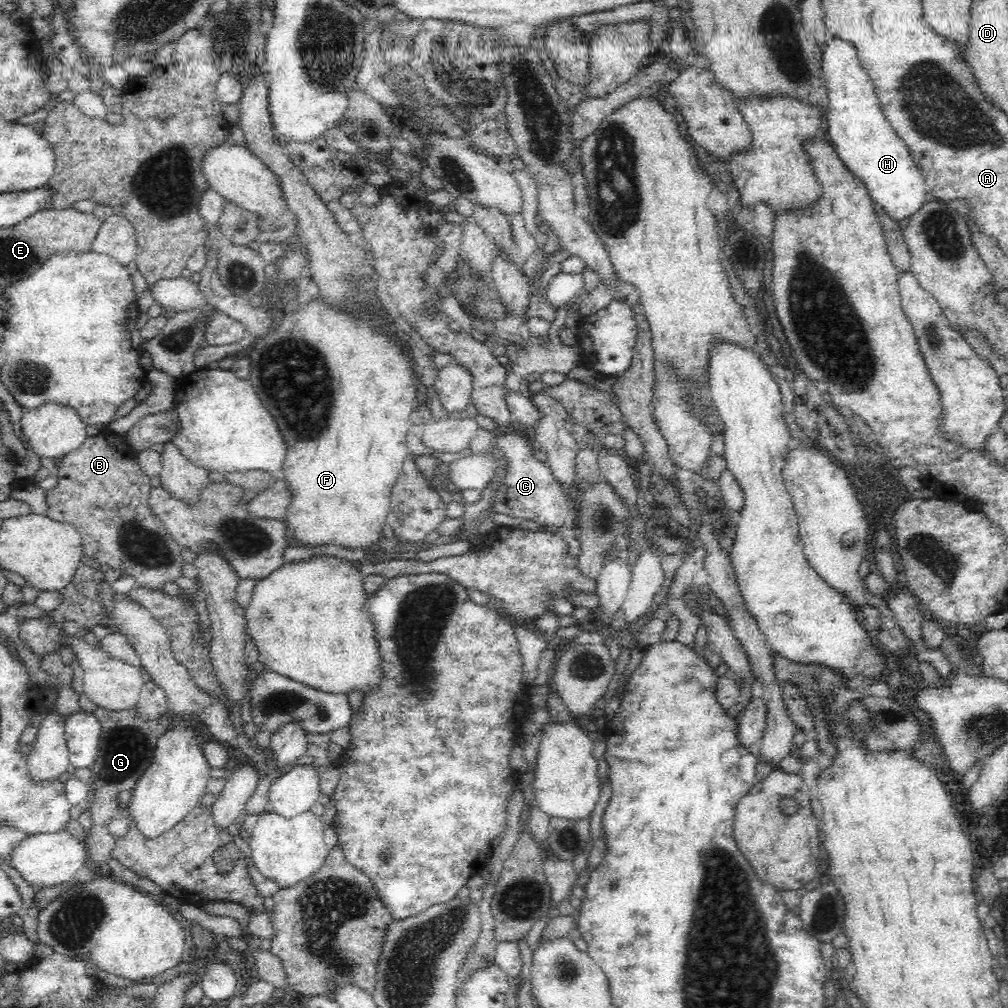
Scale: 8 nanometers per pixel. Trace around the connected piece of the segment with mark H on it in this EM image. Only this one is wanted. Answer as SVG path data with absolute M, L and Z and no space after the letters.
M827 35L822 52L822 76L827 88L826 120L833 148L839 158L868 190L875 207L894 223L914 217L931 198L906 145L883 117L878 97L867 74L861 69L855 48L849 42Z

